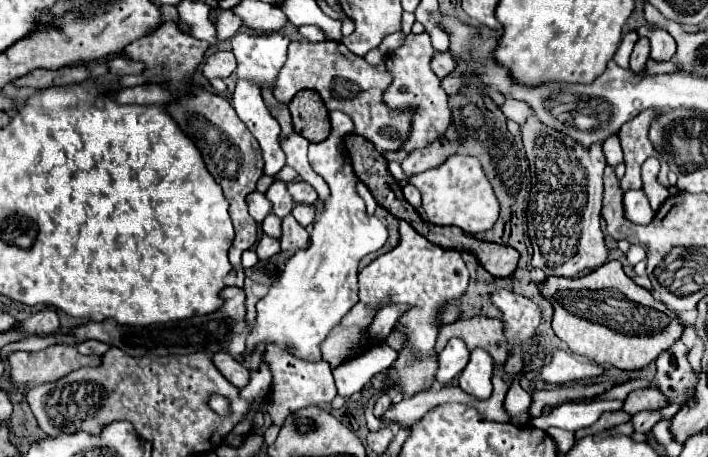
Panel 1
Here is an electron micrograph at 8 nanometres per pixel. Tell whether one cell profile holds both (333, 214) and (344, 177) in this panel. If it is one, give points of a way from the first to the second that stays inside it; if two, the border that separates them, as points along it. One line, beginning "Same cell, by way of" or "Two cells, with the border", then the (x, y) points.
Same cell, by way of (337, 196)

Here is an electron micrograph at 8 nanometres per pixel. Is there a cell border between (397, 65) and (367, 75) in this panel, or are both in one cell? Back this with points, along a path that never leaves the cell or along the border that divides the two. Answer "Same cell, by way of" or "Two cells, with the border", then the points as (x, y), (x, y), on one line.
Two cells, with the border (384, 63), (388, 73), (392, 74), (392, 84), (387, 88), (387, 91), (384, 91), (384, 101), (392, 109), (410, 111)

